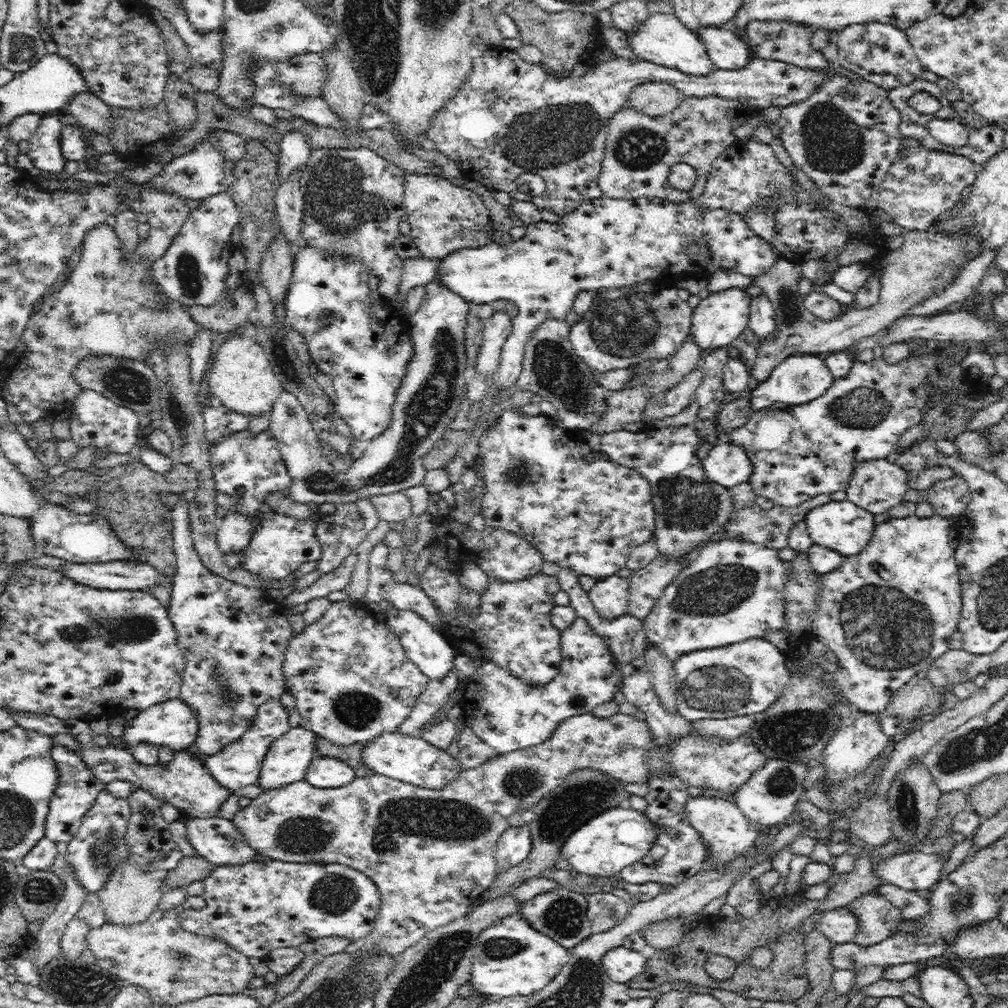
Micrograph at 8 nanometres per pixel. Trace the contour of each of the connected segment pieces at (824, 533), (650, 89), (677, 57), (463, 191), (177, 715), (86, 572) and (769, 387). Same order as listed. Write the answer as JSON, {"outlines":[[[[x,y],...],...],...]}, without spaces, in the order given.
{"outlines":[[[[828,500],[826,504],[812,506],[804,514],[806,532],[814,543],[836,549],[844,556],[856,554],[866,546],[874,524],[873,513],[847,500]]],[[[646,83],[637,86],[626,102],[650,116],[668,114],[674,110],[687,94],[670,83]]],[[[651,10],[642,22],[636,22],[632,28],[622,29],[622,42],[636,59],[655,62],[690,74],[708,74],[712,70],[713,64],[706,54],[706,47],[696,32],[690,30],[675,14]]],[[[437,175],[407,176],[404,203],[406,212],[403,220],[410,224],[409,239],[428,260],[440,260],[456,251],[480,249],[493,244],[494,228],[488,205],[477,194],[465,186],[454,186]]],[[[180,699],[149,706],[149,708],[140,711],[130,720],[130,726],[124,727],[124,734],[122,734],[121,738],[128,742],[130,748],[134,748],[136,745],[152,745],[158,748],[164,746],[164,748],[171,748],[177,753],[181,750],[186,751],[197,736],[195,714]]],[[[64,562],[60,573],[70,580],[96,589],[132,590],[152,587],[163,579],[148,565],[134,563],[74,563]]],[[[794,355],[782,361],[766,380],[761,381],[751,391],[748,405],[750,405],[752,412],[765,408],[770,409],[776,402],[801,405],[822,396],[832,386],[834,379],[835,376],[827,367],[825,360],[818,357],[818,355]]]]}

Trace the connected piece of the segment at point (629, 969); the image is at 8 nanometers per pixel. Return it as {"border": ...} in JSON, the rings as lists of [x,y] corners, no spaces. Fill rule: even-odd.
{"border":[[[616,946],[602,954],[600,966],[606,972],[606,979],[625,983],[642,970],[645,960],[640,952]]]}

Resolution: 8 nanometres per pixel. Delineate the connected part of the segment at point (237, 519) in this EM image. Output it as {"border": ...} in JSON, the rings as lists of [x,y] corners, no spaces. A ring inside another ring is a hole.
{"border":[[[230,512],[218,523],[216,532],[218,549],[226,556],[238,554],[248,546],[254,528],[252,519]]]}

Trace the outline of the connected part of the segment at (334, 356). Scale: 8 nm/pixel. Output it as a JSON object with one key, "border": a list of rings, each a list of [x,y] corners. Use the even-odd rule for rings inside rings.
{"border":[[[307,243],[297,246],[295,250],[291,278],[282,300],[286,307],[286,320],[306,340],[317,370],[332,378],[337,394],[334,408],[351,428],[357,442],[363,446],[381,437],[390,428],[393,406],[406,373],[409,372],[409,364],[415,357],[409,316],[399,306],[391,306],[381,294],[372,296],[368,286],[370,276],[370,270],[362,257],[338,255],[334,251],[324,251],[322,247]]]}

